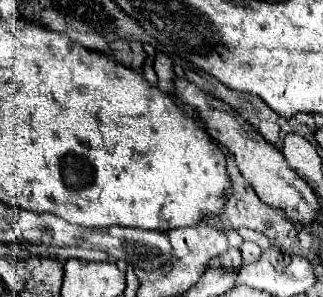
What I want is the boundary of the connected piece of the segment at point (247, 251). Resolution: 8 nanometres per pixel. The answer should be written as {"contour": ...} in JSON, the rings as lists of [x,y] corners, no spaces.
{"contour":[[[243,242],[241,246],[241,254],[243,254],[243,264],[251,264],[255,260],[259,260],[261,256],[261,248],[255,242]]]}

